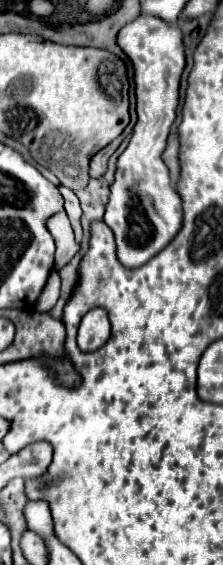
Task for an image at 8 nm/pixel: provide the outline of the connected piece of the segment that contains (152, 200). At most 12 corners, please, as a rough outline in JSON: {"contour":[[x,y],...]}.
{"contour":[[156,16],[118,34],[136,112],[104,222],[138,268],[180,230],[162,160],[180,102],[184,34]]}

